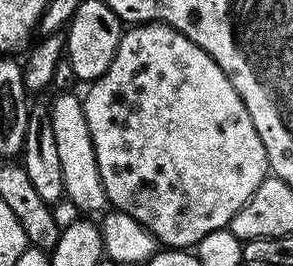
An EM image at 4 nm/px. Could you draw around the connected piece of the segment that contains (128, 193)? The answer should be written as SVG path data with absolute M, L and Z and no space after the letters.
M143 23L123 30L122 40L116 49L116 57L112 57L112 65L98 79L89 84L90 92L82 99L84 117L88 121L88 133L92 137L92 145L96 153L96 161L100 169L102 184L107 193L116 202L117 210L128 213L136 221L140 221L150 231L154 232L159 244L170 249L190 249L208 233L229 228L232 217L240 213L240 209L260 189L260 185L268 178L270 162L264 153L264 141L260 141L260 133L256 133L256 125L252 125L252 117L248 117L248 109L244 109L244 101L240 101L240 93L232 89L232 81L212 61L200 45L188 41L184 33L172 29L167 23Z

